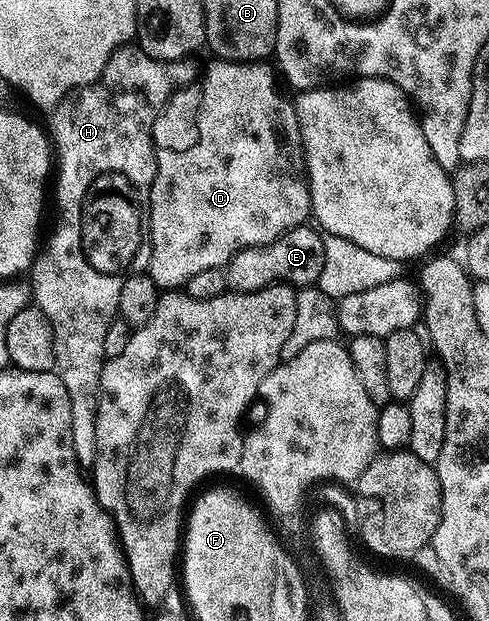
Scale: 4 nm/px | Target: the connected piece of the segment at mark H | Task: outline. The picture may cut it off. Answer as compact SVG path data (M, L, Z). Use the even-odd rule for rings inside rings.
M137 46L121 47L111 55L109 62L105 66L105 70L99 75L99 79L96 80L94 84L90 84L87 88L80 88L79 91L72 92L69 96L64 96L63 101L55 107L49 116L49 119L51 119L51 124L49 123L49 135L54 151L57 153L57 171L53 176L55 225L52 226L51 233L49 233L48 236L46 233L45 243L42 245L41 251L36 255L35 261L31 263L29 269L29 283L34 307L39 308L41 314L45 314L45 318L49 318L49 326L53 326L53 350L55 351L54 371L59 374L61 382L65 384L66 393L69 394L69 407L72 415L73 450L75 451L75 457L77 458L79 467L83 470L91 470L95 467L95 455L97 454L97 414L95 411L97 410L97 402L99 401L101 370L107 360L104 351L105 332L109 330L110 324L117 318L117 313L119 311L119 295L121 294L121 286L123 285L123 281L118 275L99 273L83 256L80 215L82 214L84 193L93 180L103 172L116 172L117 174L124 175L125 178L131 180L136 189L150 189L153 178L155 177L155 171L157 170L157 149L154 144L154 138L151 137L151 127L153 126L154 119L157 118L158 111L161 110L164 102L166 102L174 92L178 91L179 88L196 83L197 72L195 76L195 62L196 61L191 58L185 60L154 60L146 56Z

